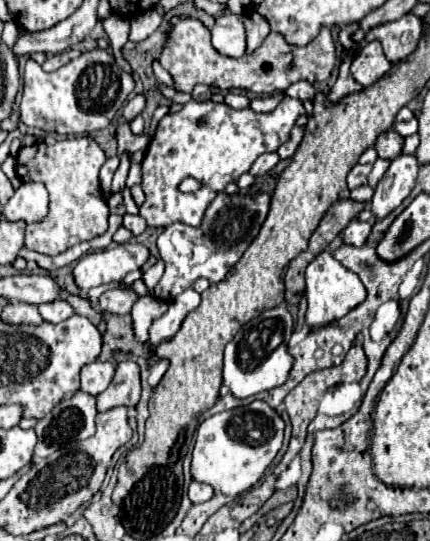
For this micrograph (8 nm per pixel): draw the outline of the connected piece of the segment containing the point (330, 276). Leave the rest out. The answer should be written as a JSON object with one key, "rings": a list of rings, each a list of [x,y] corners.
{"rings":[[[323,251],[319,253],[307,267],[307,273],[305,273],[305,281],[307,281],[307,289],[305,289],[305,295],[307,295],[307,313],[305,313],[305,325],[315,331],[315,329],[321,329],[321,327],[327,327],[327,325],[333,325],[333,321],[339,321],[341,317],[345,317],[349,311],[353,311],[355,307],[359,307],[365,299],[367,299],[367,291],[361,283],[361,279],[345,269],[331,253]]]}

